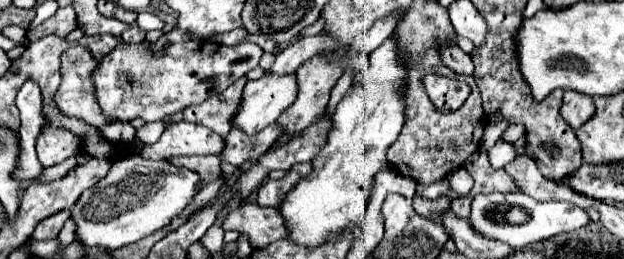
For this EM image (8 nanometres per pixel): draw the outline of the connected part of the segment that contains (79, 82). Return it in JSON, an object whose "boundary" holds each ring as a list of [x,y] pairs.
{"boundary":[[[70,45],[64,55],[61,56],[61,76],[62,81],[56,95],[54,95],[54,105],[62,115],[66,117],[76,117],[82,119],[94,127],[102,127],[108,123],[108,119],[100,113],[100,107],[94,99],[94,87],[90,83],[90,73],[96,69],[96,61],[92,59],[90,51],[82,45]]]}

